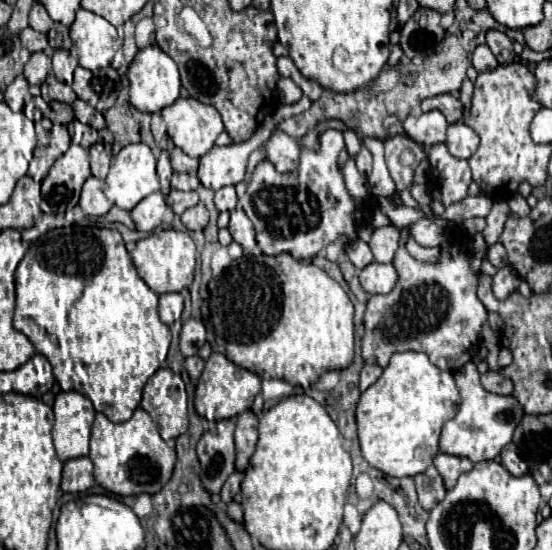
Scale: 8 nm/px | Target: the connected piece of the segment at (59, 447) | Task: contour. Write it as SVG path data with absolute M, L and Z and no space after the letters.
M60 392L54 402L54 448L62 462L88 456L90 430L96 410L80 392Z

